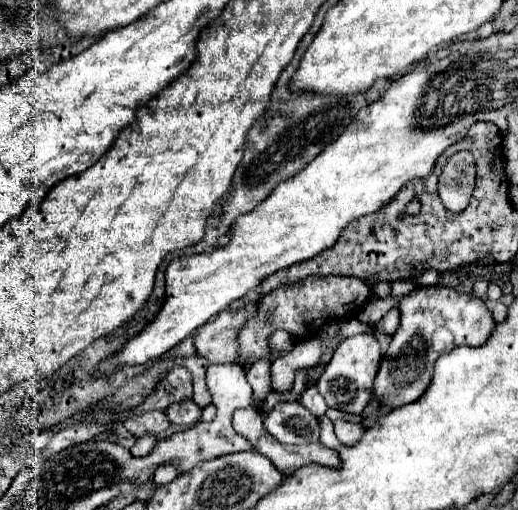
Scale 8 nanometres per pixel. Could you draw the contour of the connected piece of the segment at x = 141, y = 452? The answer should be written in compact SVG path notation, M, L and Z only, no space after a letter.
M144 433L142 437L136 439L136 445L134 445L130 451L132 451L132 455L136 455L136 457L144 457L144 455L148 455L148 453L154 449L156 441L158 441L158 437L156 437L154 433Z

